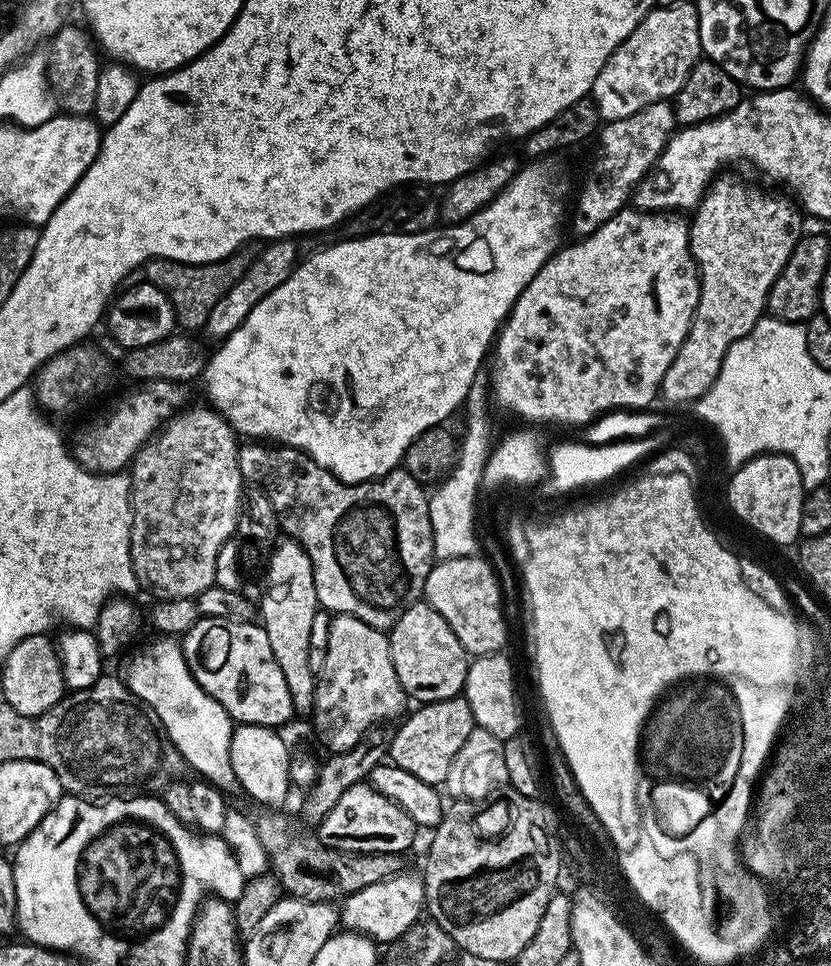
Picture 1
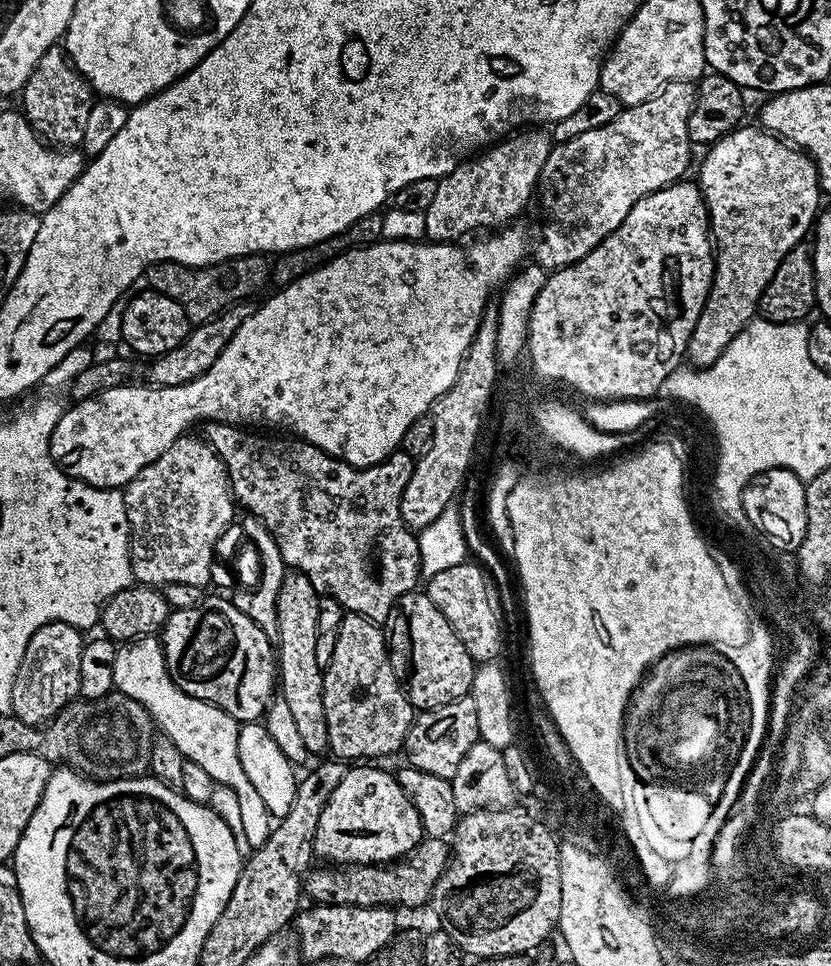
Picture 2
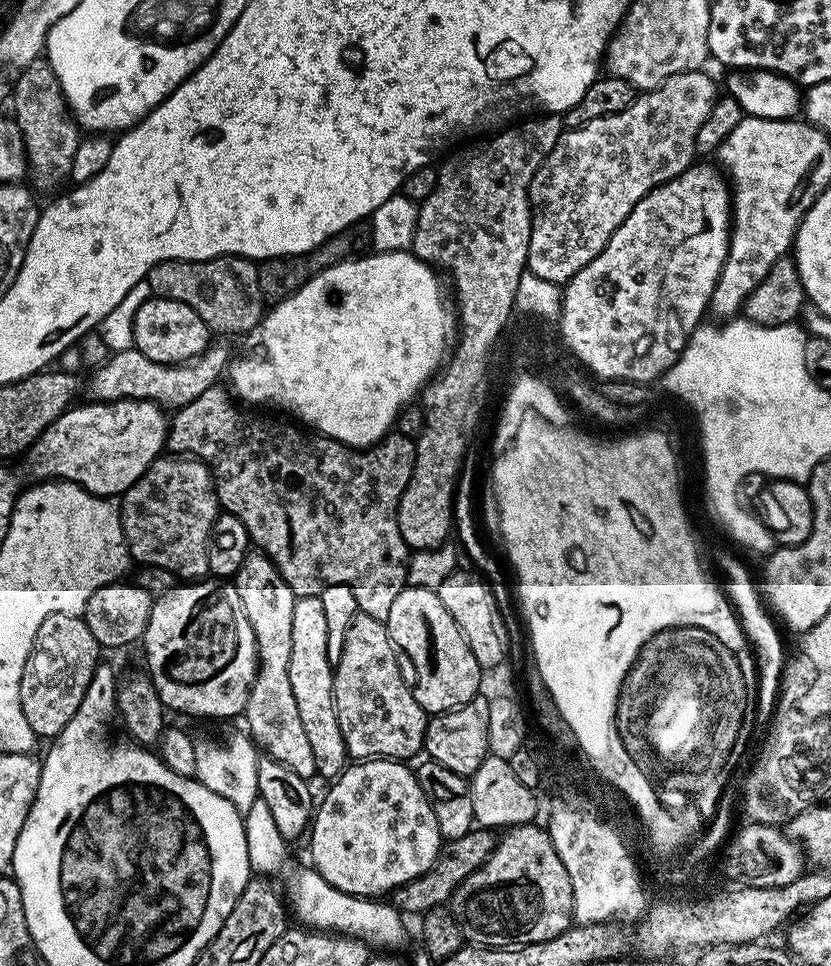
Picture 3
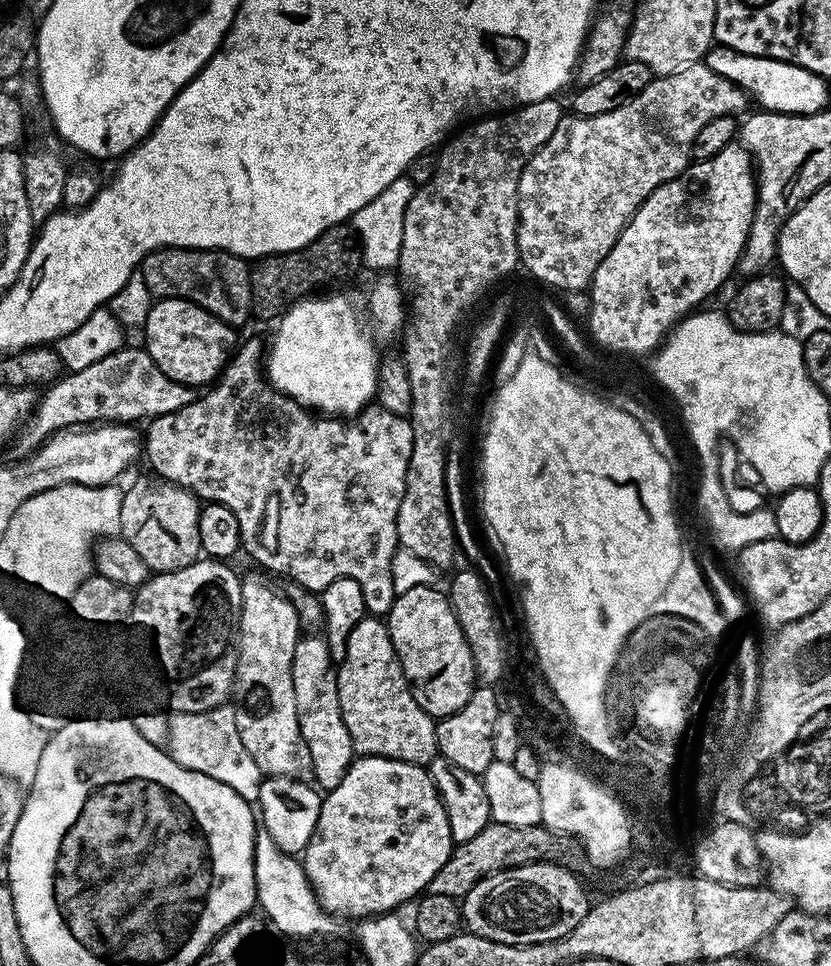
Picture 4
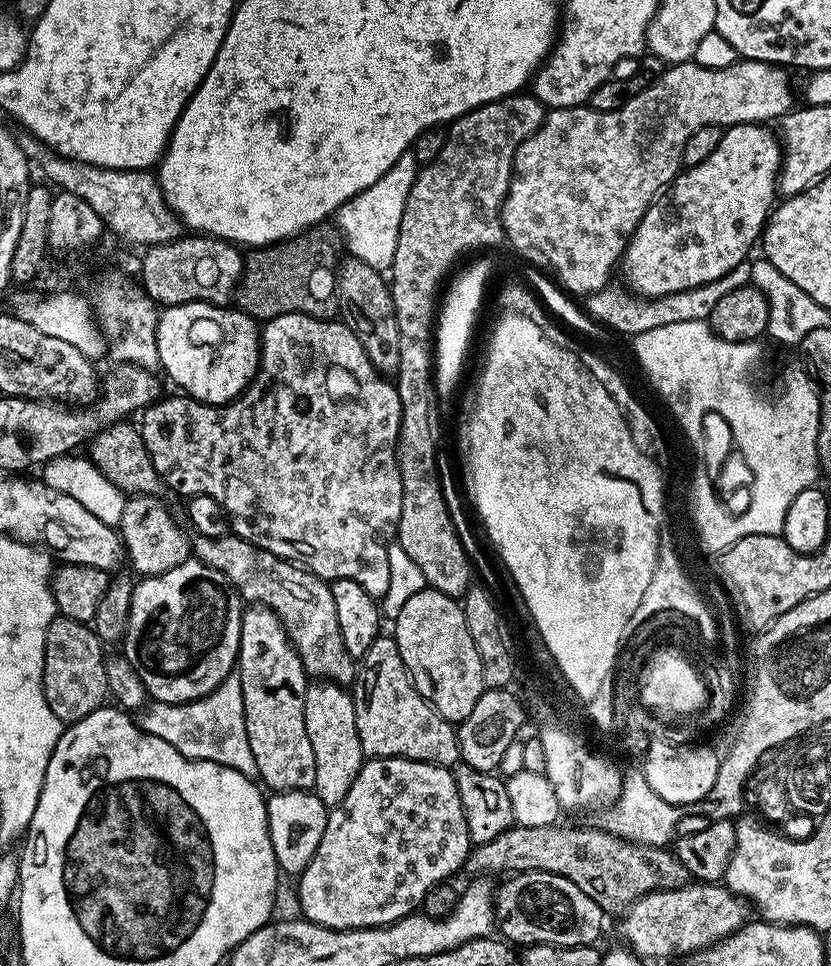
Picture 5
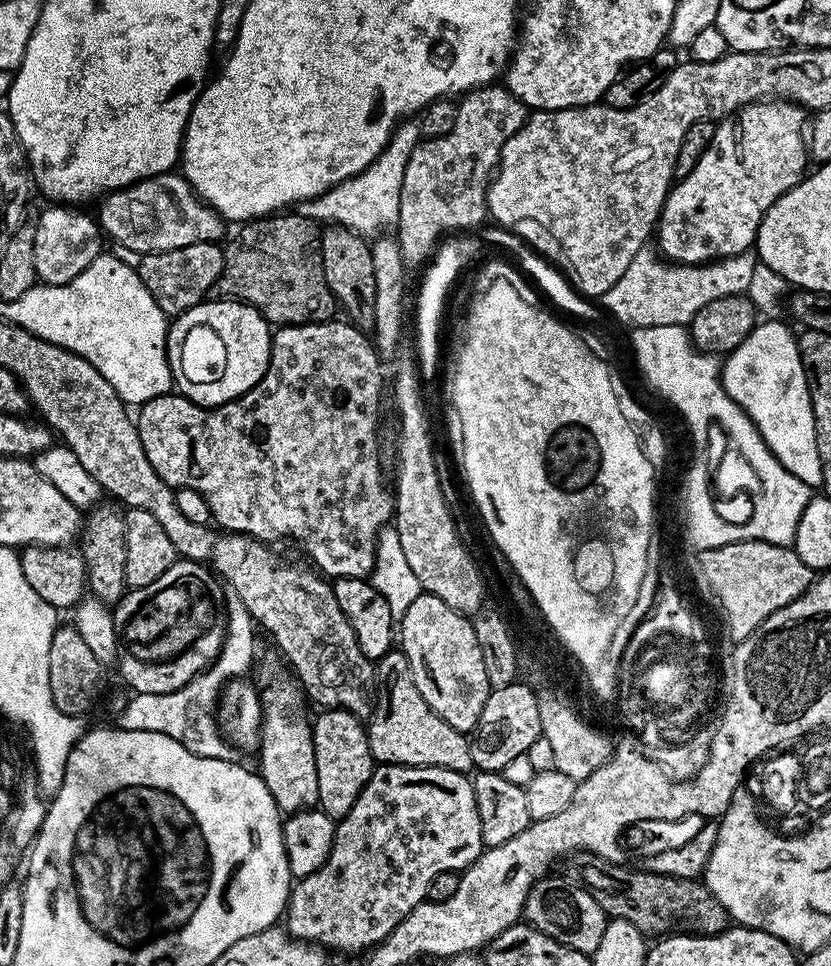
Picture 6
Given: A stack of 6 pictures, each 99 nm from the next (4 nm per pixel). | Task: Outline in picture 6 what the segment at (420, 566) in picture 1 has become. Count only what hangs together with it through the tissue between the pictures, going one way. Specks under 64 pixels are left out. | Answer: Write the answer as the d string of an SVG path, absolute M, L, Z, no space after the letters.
M344 318L323 320L321 324L289 324L280 326L272 334L272 353L263 378L237 400L219 404L217 408L204 408L185 396L169 394L139 405L140 416L135 417L136 429L142 438L142 450L150 458L150 466L158 470L158 478L173 490L198 490L206 498L212 511L212 520L220 523L225 533L240 532L256 540L273 542L289 536L308 551L308 556L328 578L364 578L375 566L376 539L394 516L394 496L384 485L384 472L380 469L380 399L384 396L384 370L373 341Z

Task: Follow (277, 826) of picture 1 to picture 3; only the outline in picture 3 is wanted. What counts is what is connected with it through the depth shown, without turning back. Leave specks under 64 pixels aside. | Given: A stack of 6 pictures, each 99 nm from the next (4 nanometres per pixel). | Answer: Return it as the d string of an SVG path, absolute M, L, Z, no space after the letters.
M482 827L467 832L462 838L447 841L441 847L440 856L434 862L432 869L397 888L391 893L390 903L404 914L409 912L423 914L432 908L447 905L451 901L454 890L458 890L458 886L466 882L466 878L470 878L474 870L481 868L492 857L492 852L496 849L496 841L497 837L489 829Z

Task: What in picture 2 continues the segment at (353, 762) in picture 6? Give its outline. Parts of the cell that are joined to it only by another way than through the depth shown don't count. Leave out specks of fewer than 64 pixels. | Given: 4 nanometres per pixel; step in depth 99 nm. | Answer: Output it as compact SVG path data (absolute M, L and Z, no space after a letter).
M293 571L285 575L278 594L278 620L280 638L278 641L278 692L290 706L290 714L298 725L302 742L306 742L309 754L328 752L328 727L326 706L322 704L324 669L318 666L318 618L320 617L321 595L314 590L310 578Z

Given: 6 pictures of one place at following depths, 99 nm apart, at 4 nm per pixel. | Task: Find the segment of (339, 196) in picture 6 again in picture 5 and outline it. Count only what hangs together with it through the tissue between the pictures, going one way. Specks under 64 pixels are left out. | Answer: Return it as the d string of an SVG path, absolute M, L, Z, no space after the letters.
M410 150L404 152L402 158L398 158L398 162L394 162L394 166L390 166L390 170L386 170L386 174L378 178L378 182L374 182L374 186L366 186L362 194L347 200L334 213L334 223L340 229L343 247L351 259L366 262L366 266L370 266L378 273L391 269L394 249L398 246L398 226L402 226L402 210L406 210L406 198L410 198L410 186L414 186L417 171L418 165L414 153Z

